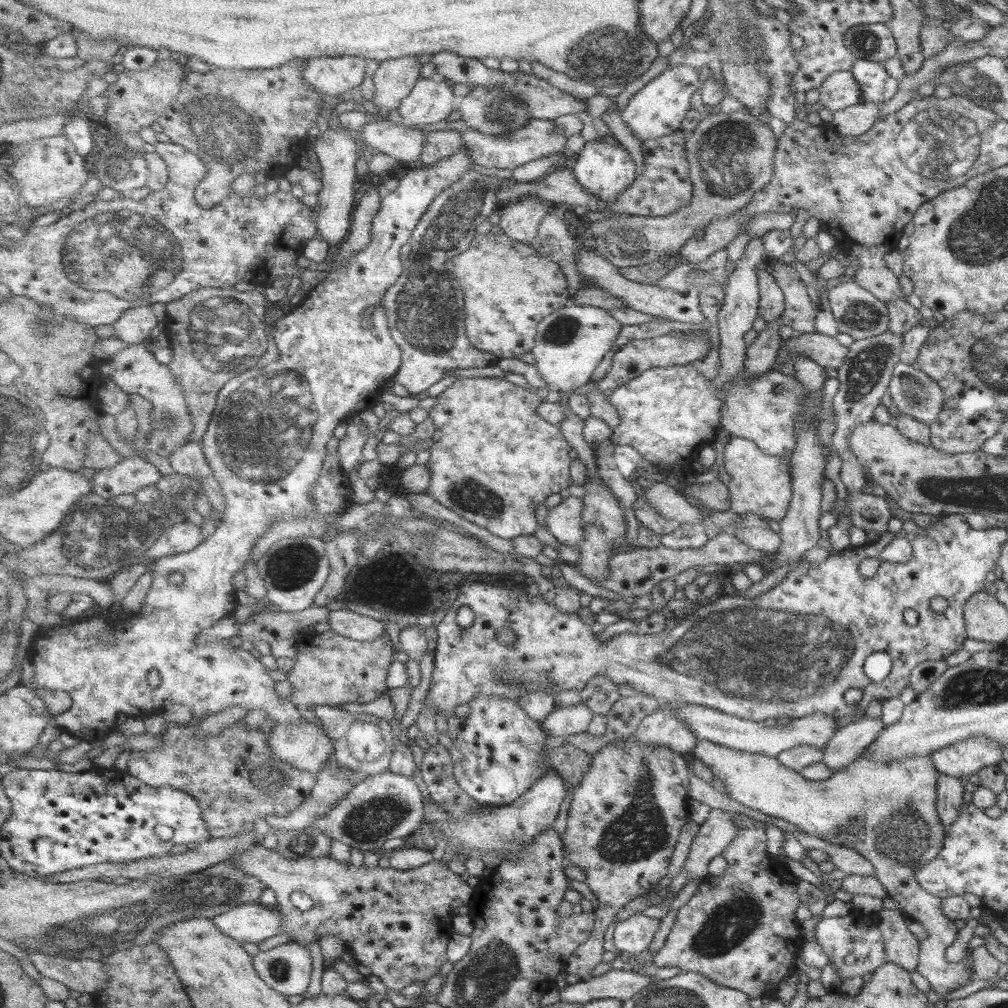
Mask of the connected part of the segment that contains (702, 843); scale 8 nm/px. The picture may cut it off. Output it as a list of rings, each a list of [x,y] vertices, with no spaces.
[[[711,809],[699,825],[682,867],[689,874],[688,881],[703,878],[706,875],[707,863],[725,851],[738,835],[738,828],[732,823],[731,814],[731,811]]]

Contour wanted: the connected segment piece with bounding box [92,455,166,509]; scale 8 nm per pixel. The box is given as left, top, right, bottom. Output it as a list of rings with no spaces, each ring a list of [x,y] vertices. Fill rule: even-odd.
[[[140,456],[121,458],[117,467],[92,473],[93,493],[105,499],[115,499],[122,508],[132,509],[139,504],[135,493],[150,485],[160,485],[166,478]]]

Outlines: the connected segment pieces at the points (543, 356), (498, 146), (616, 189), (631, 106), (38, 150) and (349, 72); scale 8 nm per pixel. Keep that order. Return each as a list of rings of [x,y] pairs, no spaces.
[[[572,305],[555,311],[552,315],[546,316],[538,326],[535,348],[532,354],[536,359],[539,374],[548,382],[548,389],[556,389],[558,392],[567,392],[580,388],[593,380],[592,376],[600,366],[602,360],[610,351],[618,347],[617,340],[622,331],[623,324],[617,317],[609,314],[605,308],[595,306]]]
[[[533,118],[531,123],[517,131],[509,132],[506,136],[483,135],[481,131],[466,129],[461,132],[463,135],[465,149],[474,160],[474,164],[493,168],[509,168],[513,171],[524,164],[539,160],[549,155],[554,155],[567,146],[567,137],[563,134],[557,134],[557,126],[551,120],[541,120]]]
[[[608,136],[605,140],[586,141],[583,150],[578,153],[573,169],[579,184],[605,202],[614,202],[636,182],[638,176],[631,153],[615,136]]]
[[[675,65],[648,82],[643,90],[636,92],[629,99],[623,110],[623,121],[642,141],[671,135],[679,131],[683,120],[687,118],[689,96],[693,94],[693,90],[697,90],[697,86],[699,86],[699,78],[691,66]]]
[[[65,135],[36,139],[24,150],[23,160],[21,158],[14,160],[10,174],[20,189],[21,198],[33,208],[45,207],[58,200],[73,198],[93,175],[87,173],[85,158]]]
[[[359,56],[313,58],[304,68],[304,77],[321,93],[349,97],[365,80],[367,60]]]

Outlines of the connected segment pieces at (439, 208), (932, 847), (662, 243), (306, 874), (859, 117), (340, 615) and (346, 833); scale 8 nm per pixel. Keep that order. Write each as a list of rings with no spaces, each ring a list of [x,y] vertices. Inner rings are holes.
[[[468,170],[453,186],[444,190],[424,214],[410,240],[410,254],[404,260],[405,271],[383,297],[392,337],[400,345],[403,359],[400,371],[394,376],[410,394],[427,392],[433,384],[445,378],[451,368],[483,368],[497,363],[498,356],[477,348],[468,337],[466,328],[465,297],[460,280],[445,268],[445,263],[463,254],[472,246],[475,232],[481,222],[488,220],[497,209],[495,190],[500,189],[504,179],[480,175],[477,170]]]
[[[698,740],[688,758],[701,760],[709,768],[712,776],[724,784],[724,792],[731,800],[747,808],[759,810],[763,814],[782,818],[809,836],[829,840],[829,842],[837,839],[838,844],[855,850],[868,860],[873,867],[874,877],[883,885],[888,898],[897,902],[903,917],[907,916],[916,920],[925,929],[925,939],[919,941],[915,970],[931,985],[931,991],[944,996],[959,989],[969,979],[969,970],[965,967],[969,963],[971,949],[967,948],[965,958],[957,964],[951,964],[945,960],[945,948],[955,942],[958,929],[953,921],[947,919],[939,910],[939,904],[943,902],[943,898],[933,896],[919,888],[912,875],[915,869],[937,856],[945,832],[945,826],[938,821],[934,805],[938,772],[933,768],[930,755],[910,756],[903,760],[892,760],[892,762],[876,762],[870,756],[863,754],[844,769],[832,773],[825,781],[805,780],[805,777],[792,768],[783,766],[771,756],[737,751],[707,740]],[[839,833],[845,833],[846,838],[838,838]]]
[[[729,112],[729,114],[713,114],[709,116],[702,116],[700,122],[697,124],[695,130],[691,132],[686,142],[686,152],[689,161],[689,180],[692,186],[692,195],[687,207],[679,209],[677,212],[672,212],[667,216],[648,217],[639,215],[629,215],[627,218],[624,215],[619,215],[617,218],[607,218],[602,220],[593,221],[588,229],[590,237],[593,238],[594,244],[592,249],[598,251],[603,258],[607,258],[611,264],[615,264],[617,268],[633,267],[633,266],[653,266],[657,260],[661,260],[668,257],[673,257],[673,254],[677,254],[683,248],[683,245],[691,238],[693,238],[693,232],[695,230],[705,228],[712,220],[725,219],[727,216],[733,214],[735,211],[742,209],[747,202],[752,199],[752,196],[760,191],[769,180],[772,179],[773,172],[773,153],[776,147],[777,141],[774,139],[774,135],[771,134],[771,130],[767,125],[759,124],[755,118],[751,118],[746,112]]]
[[[251,845],[247,850],[244,850],[242,853],[235,855],[234,857],[229,858],[230,862],[234,862],[240,870],[246,872],[246,874],[250,874],[251,876],[257,876],[260,878],[262,882],[271,888],[276,894],[277,903],[275,904],[276,910],[284,916],[284,922],[282,922],[282,930],[279,934],[287,934],[290,938],[291,942],[295,942],[297,944],[301,944],[301,946],[307,946],[311,944],[316,938],[316,944],[320,944],[320,940],[323,940],[327,934],[331,934],[331,936],[337,936],[337,938],[343,938],[343,942],[345,942],[345,946],[347,946],[347,952],[353,954],[356,964],[359,968],[365,972],[368,972],[376,977],[378,977],[385,987],[393,990],[393,991],[401,991],[406,986],[413,984],[414,982],[425,982],[423,988],[427,982],[436,975],[439,975],[439,970],[441,970],[441,966],[445,964],[447,961],[447,944],[449,944],[449,940],[451,940],[451,935],[453,933],[453,923],[452,923],[452,911],[451,906],[453,906],[453,900],[457,900],[457,898],[466,904],[469,902],[469,898],[474,895],[475,888],[469,887],[469,884],[465,881],[465,877],[460,874],[454,873],[449,866],[449,863],[444,863],[443,861],[431,861],[427,864],[424,864],[421,867],[417,867],[411,870],[399,870],[393,867],[380,868],[376,866],[375,868],[368,868],[365,865],[361,865],[360,867],[353,866],[353,864],[348,862],[341,862],[337,860],[332,855],[330,856],[322,856],[321,858],[295,858],[290,859],[289,857],[283,856],[279,851],[275,851],[274,849],[264,848],[262,845]],[[298,890],[299,892],[306,893],[313,900],[313,907],[306,911],[301,911],[299,908],[293,906],[293,902],[291,902],[291,894]]]
[[[863,100],[861,103],[846,106],[842,110],[835,110],[829,126],[837,134],[846,137],[868,133],[875,122],[875,117],[879,115],[881,105],[881,103]]]
[[[333,609],[328,624],[331,630],[353,640],[372,641],[386,633],[383,621],[347,609]]]
[[[389,768],[383,769],[378,775],[365,775],[359,783],[343,800],[336,804],[327,814],[318,816],[313,827],[326,832],[333,841],[341,841],[350,847],[361,851],[372,851],[375,854],[383,854],[383,844],[391,838],[411,840],[418,832],[419,826],[424,822],[425,806],[423,806],[423,794],[417,788],[415,780],[411,777],[395,774]]]

